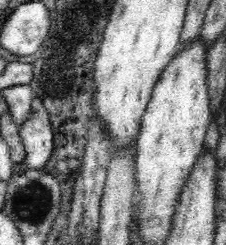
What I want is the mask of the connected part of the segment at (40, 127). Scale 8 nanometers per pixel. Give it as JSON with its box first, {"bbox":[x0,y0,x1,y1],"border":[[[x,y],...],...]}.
{"bbox":[19,98,53,170],"border":[[[34,98],[29,119],[20,125],[19,135],[25,146],[25,164],[31,169],[41,170],[53,153],[53,128],[41,99]]]}

